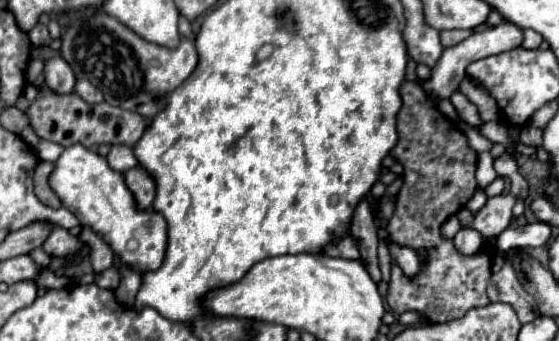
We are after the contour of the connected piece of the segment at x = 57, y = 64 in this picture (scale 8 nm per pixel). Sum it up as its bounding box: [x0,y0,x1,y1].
[44,57,74,93]

